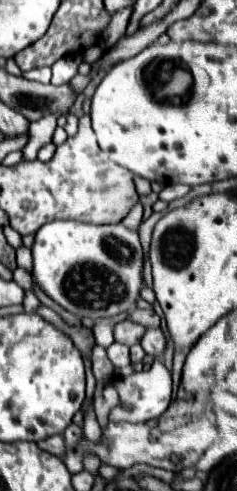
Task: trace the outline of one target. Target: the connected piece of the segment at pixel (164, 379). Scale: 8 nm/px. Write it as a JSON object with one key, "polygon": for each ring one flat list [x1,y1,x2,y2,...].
{"polygon":[[154,360,152,368,148,371,141,371,139,373,133,373,130,376,125,377,114,377,112,384,118,394,120,394,120,402,122,406,116,406,112,412,110,412,110,420,126,420,126,422,146,422,146,420,152,420,152,418,158,418,162,412,166,412,166,408,170,406,170,394,172,394,172,378,170,378,170,372,168,368,160,362,160,360]]}

